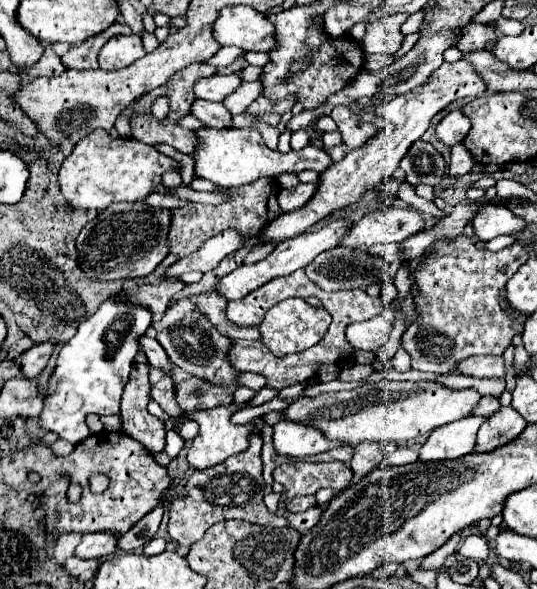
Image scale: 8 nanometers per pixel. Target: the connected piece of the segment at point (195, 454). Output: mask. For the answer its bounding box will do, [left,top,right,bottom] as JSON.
[188,405,252,469]

